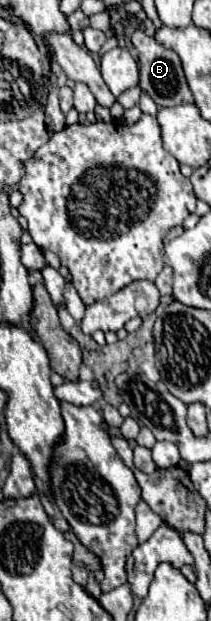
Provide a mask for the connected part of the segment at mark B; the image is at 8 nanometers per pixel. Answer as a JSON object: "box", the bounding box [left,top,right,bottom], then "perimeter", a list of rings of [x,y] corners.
{"box":[131,29,193,107],"perimeter":[[[135,29],[131,35],[131,43],[137,51],[139,57],[139,87],[141,91],[159,105],[159,107],[173,107],[173,105],[181,105],[181,103],[193,103],[193,95],[187,87],[185,75],[183,75],[183,67],[181,67],[181,59],[175,51],[163,47],[155,37],[145,35],[143,29]]]}

